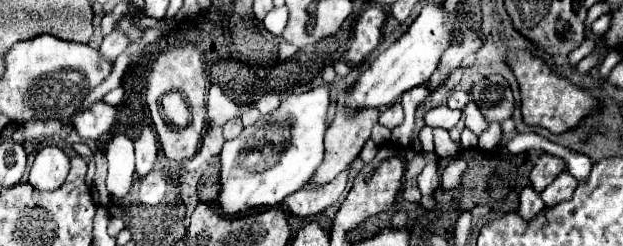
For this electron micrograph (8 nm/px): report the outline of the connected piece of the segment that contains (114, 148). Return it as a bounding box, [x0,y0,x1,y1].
[105,135,135,197]

